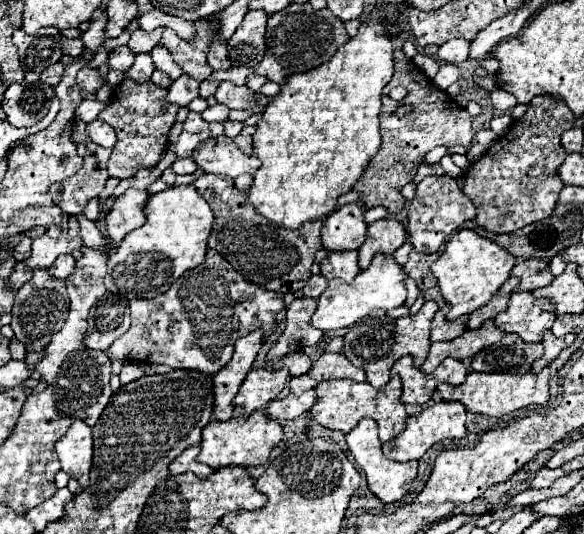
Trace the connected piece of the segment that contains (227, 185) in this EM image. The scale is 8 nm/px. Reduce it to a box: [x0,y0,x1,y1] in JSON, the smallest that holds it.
[193,175,321,293]

